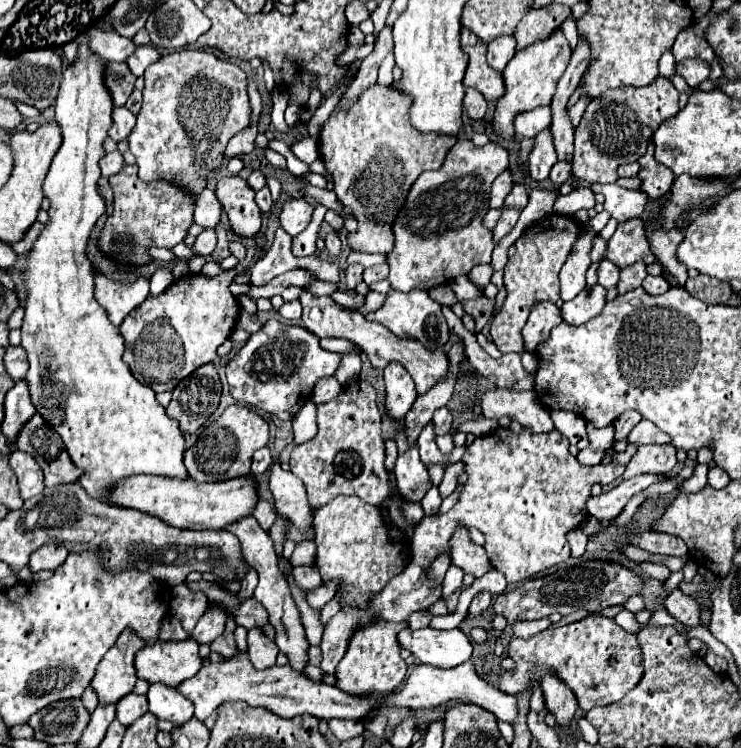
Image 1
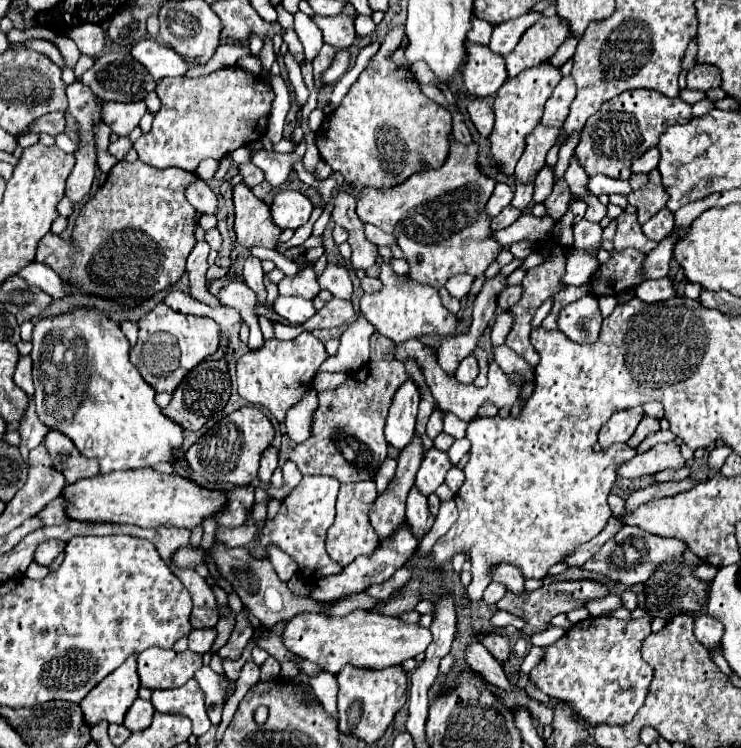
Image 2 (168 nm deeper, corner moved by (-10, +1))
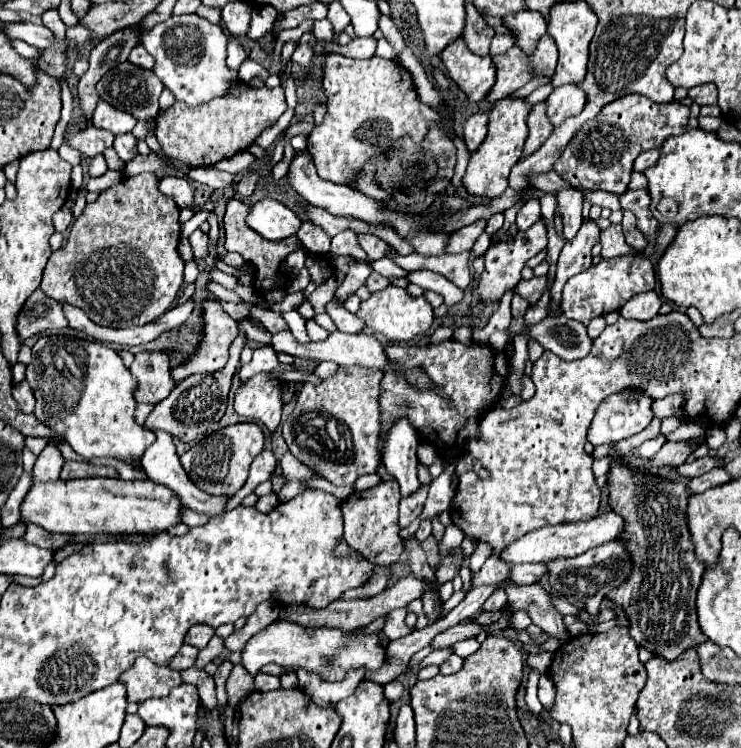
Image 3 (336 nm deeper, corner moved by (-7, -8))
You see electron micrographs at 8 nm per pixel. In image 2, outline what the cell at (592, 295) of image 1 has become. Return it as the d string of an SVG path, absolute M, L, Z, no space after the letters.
M583 296L581 300L565 306L557 316L557 330L569 340L579 344L591 344L601 330L601 312L595 296Z

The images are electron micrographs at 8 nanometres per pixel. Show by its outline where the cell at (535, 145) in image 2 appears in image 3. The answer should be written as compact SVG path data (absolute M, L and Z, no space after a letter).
M544 103L534 105L534 109L532 109L530 117L528 117L528 129L530 129L530 135L528 135L522 159L536 153L540 149L540 145L544 145L544 141L552 133L552 125L550 125L550 121L548 121L548 117L544 113Z

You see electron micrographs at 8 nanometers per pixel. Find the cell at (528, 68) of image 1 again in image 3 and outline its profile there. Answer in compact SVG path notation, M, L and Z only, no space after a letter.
M500 99L492 105L488 117L488 135L484 143L472 153L466 175L462 179L464 187L472 195L484 195L484 197L500 197L508 189L508 173L522 157L522 149L528 137L528 115L532 111L532 105L526 99Z

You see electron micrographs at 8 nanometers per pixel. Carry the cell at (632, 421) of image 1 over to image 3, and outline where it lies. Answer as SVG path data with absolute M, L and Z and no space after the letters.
M664 397L652 403L652 413L656 419L664 419L674 415L680 409L680 397Z

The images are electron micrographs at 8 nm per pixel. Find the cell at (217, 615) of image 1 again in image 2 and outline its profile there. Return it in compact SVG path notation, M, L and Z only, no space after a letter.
M203 628L203 630L191 630L189 632L189 650L197 654L205 654L211 650L215 640L215 628Z

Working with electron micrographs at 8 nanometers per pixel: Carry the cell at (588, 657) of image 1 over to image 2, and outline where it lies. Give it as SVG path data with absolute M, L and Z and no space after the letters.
M597 616L577 622L555 644L543 648L545 658L531 670L529 678L547 696L565 702L589 726L623 726L631 722L641 708L647 686L653 680L653 668L641 658L641 644L651 634L651 618L619 620Z

